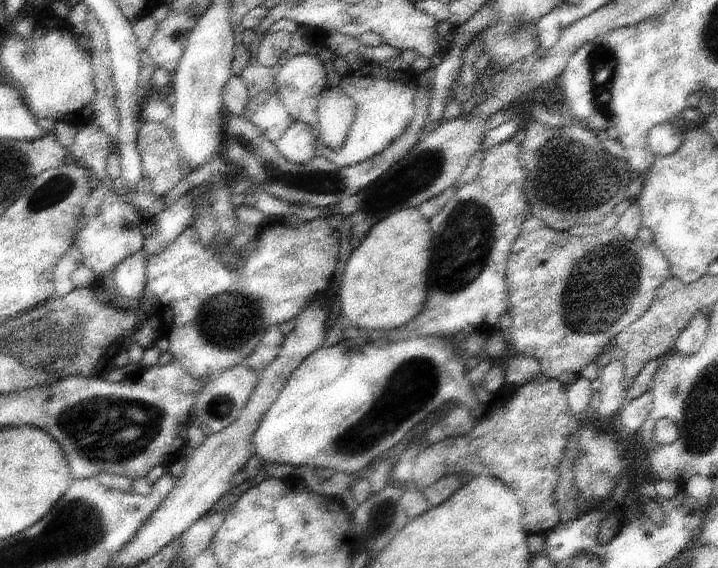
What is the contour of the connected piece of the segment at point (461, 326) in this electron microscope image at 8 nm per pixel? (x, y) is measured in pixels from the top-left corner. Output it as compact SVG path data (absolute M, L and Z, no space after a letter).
M501 142L485 152L477 176L461 186L457 194L429 220L433 234L431 258L427 268L427 302L409 322L393 330L369 330L369 342L395 342L415 336L461 336L471 326L475 330L497 328L503 314L509 312L507 260L517 240L523 220L531 214L525 196L525 170L519 164L521 146Z

